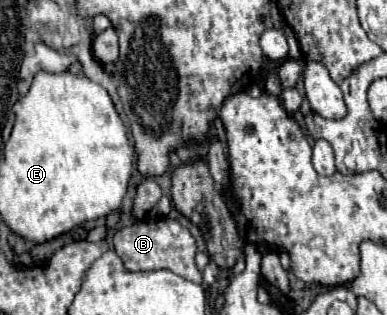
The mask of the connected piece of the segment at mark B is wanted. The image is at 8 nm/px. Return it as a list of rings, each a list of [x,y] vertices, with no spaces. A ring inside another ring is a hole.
[[[172,218],[162,220],[150,220],[150,222],[134,222],[128,228],[122,228],[114,234],[114,250],[124,260],[126,270],[160,270],[160,268],[172,268],[174,274],[192,280],[196,284],[202,284],[202,272],[194,264],[196,254],[196,242],[188,228],[184,228],[180,222]]]

